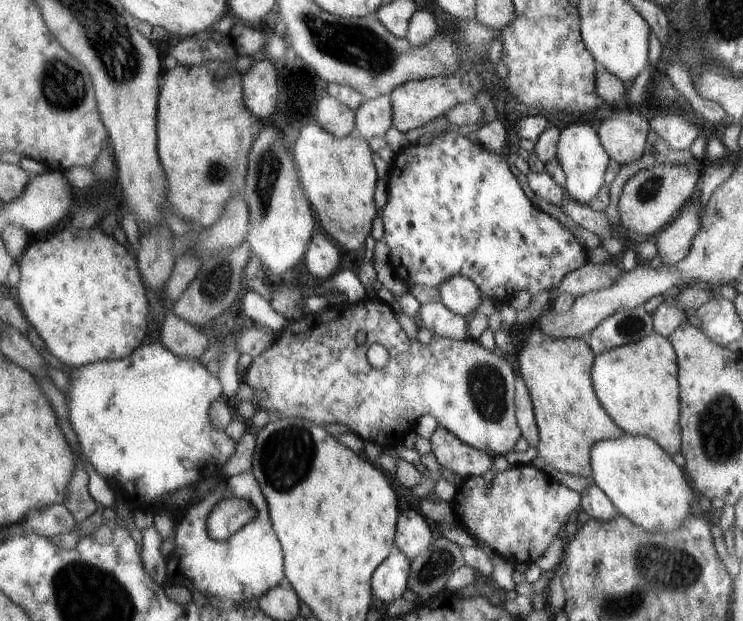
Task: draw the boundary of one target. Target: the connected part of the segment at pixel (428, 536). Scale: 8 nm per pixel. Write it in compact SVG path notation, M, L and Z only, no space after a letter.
M409 507L402 512L397 533L397 546L412 561L431 550L435 543L431 525L432 521L416 508Z

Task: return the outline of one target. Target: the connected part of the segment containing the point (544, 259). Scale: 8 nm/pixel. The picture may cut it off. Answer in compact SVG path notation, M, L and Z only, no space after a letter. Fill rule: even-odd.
M458 131L442 134L434 138L428 146L411 143L397 154L394 163L391 165L391 178L388 183L389 201L381 212L385 226L385 242L391 249L389 266L393 269L395 276L408 283L410 288L417 284L440 288L448 280L456 276L464 276L474 281L483 295L492 299L498 305L501 302L512 300L514 295L517 292L522 292L522 290L528 291L532 296L540 295L542 292L553 292L559 289L562 281L572 273L572 270L577 270L580 266L584 267L586 265L584 248L570 234L570 230L566 230L556 218L552 218L550 214L534 206L532 200L528 198L521 177L514 176L510 166L504 155L489 152L480 143L474 144L470 138L460 135Z

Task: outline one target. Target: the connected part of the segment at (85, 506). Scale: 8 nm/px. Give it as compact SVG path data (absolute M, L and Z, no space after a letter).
M76 468L74 480L68 486L68 499L64 505L74 514L79 526L98 512L100 506L90 492L90 474L84 468Z

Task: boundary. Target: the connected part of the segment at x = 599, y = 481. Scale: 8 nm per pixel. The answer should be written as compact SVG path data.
M624 433L620 438L600 440L591 451L591 472L598 489L610 500L619 515L650 533L680 528L691 514L697 494L684 471L660 446L646 436Z

